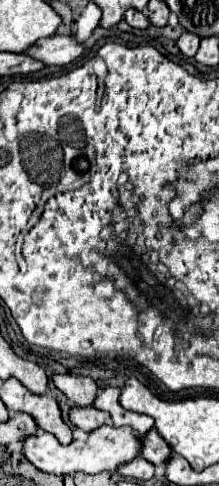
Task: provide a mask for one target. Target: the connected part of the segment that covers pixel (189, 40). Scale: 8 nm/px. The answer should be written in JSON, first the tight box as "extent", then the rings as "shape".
{"extent":[178,33,200,57],"shape":[[[184,33],[180,39],[178,39],[178,47],[180,51],[186,55],[186,57],[194,57],[198,47],[200,47],[200,37],[198,35],[192,35],[192,33]]]}

